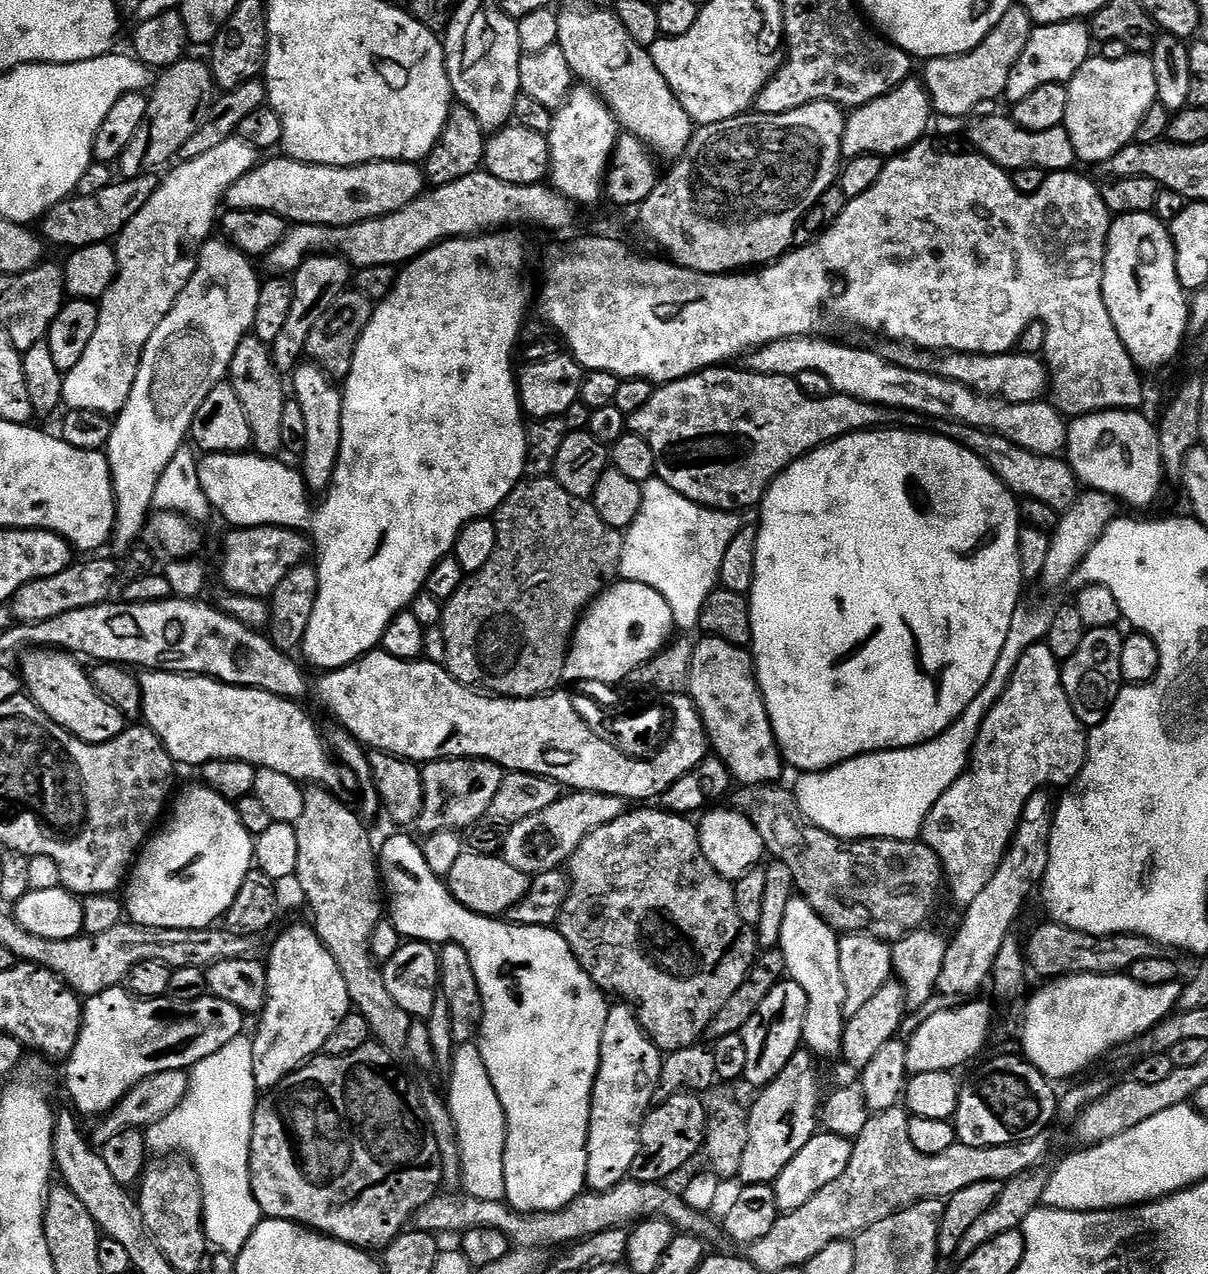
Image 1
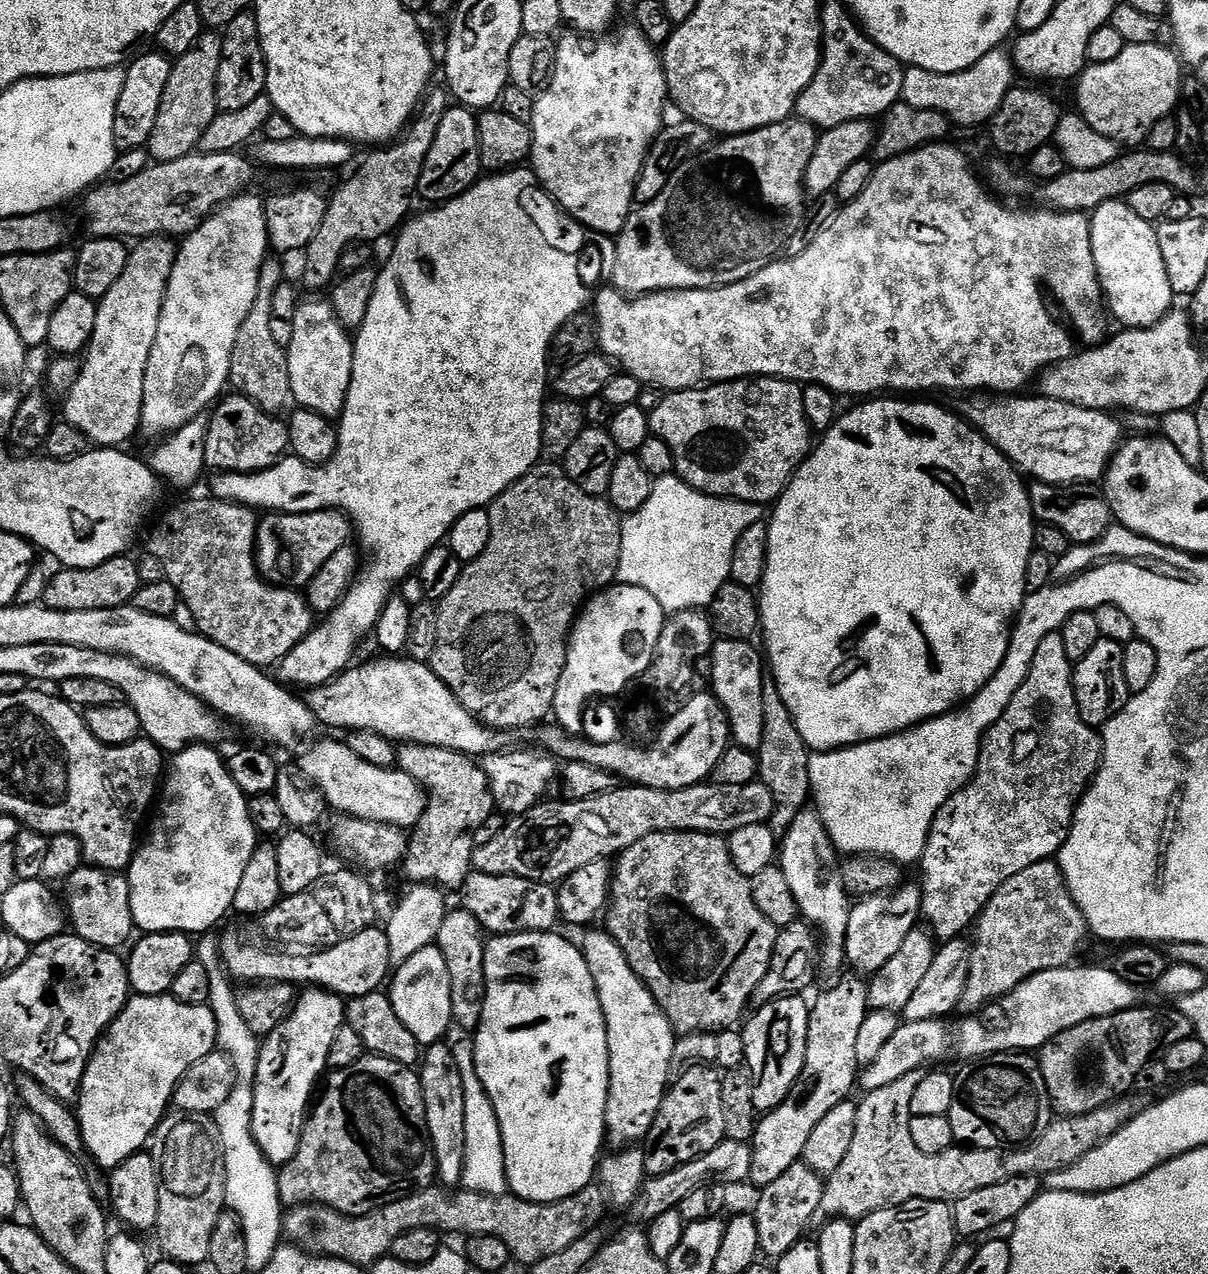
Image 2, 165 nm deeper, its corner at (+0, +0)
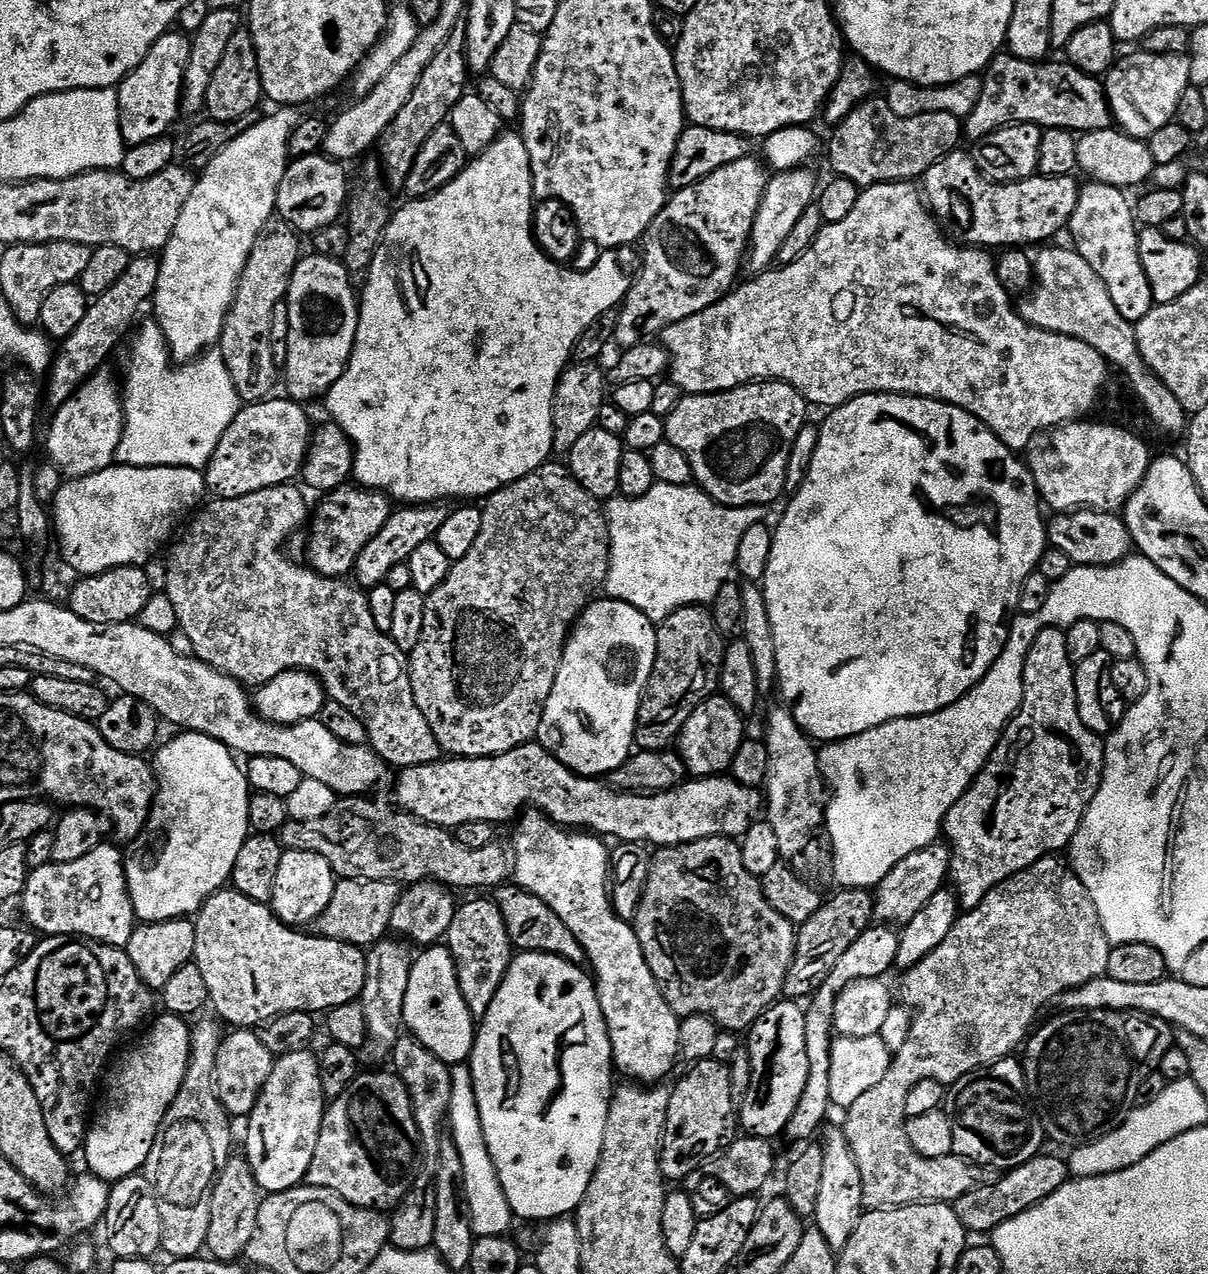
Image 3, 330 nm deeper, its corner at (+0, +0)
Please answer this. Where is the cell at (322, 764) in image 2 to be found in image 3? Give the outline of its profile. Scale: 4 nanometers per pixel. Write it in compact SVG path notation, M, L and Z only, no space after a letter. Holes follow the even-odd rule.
M539 742L523 744L501 756L483 756L473 760L441 758L433 764L401 768L397 776L400 777L396 780L395 807L428 824L437 824L440 828L455 830L466 822L490 822L493 826L501 826L507 820L515 821L525 810L535 809L552 823L568 830L587 830L601 838L613 836L613 841L626 844L656 844L657 849L673 848L715 836L743 838L752 824L761 819L766 804L760 788L742 786L728 774L692 778L668 792L622 792L603 779L577 776L565 764L558 762L558 758L554 758L554 754L547 752Z

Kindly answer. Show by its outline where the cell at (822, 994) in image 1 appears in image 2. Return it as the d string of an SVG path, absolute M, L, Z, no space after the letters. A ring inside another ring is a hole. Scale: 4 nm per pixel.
M803 810L797 814L778 844L778 866L782 874L786 874L786 883L797 903L799 915L822 937L818 948L818 964L823 971L825 968L828 972L845 967L844 939L852 913L850 896L842 883L841 873L832 869L831 851L833 849L830 847L828 832L819 815L812 810Z

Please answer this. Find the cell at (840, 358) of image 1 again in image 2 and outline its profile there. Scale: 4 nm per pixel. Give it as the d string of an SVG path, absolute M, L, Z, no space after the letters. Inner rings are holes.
M976 394L965 399L968 401L963 415L1025 477L1057 486L1092 486L1095 480L1097 483L1122 443L1121 421L1108 412L1054 402L1054 398L1039 394L1028 395L1000 394L993 398Z

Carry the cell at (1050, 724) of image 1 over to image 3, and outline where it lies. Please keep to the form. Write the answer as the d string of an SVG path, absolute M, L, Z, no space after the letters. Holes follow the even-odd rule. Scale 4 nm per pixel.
M1044 628L1038 638L1034 638L1034 646L1030 646L1030 654L1026 654L1024 663L1024 697L1022 706L1016 711L1014 719L1008 723L1004 733L1000 735L1000 741L996 749L992 751L992 757L984 764L984 769L976 775L972 787L946 814L944 819L943 835L946 843L952 850L952 871L950 873L950 884L960 899L960 906L964 912L974 910L1002 882L1006 882L1014 874L1034 866L1043 856L1060 854L1071 845L1074 834L1079 830L1082 818L1094 798L1094 794L1100 785L1100 779L1104 776L1104 740L1090 731L1086 722L1082 722L1082 714L1078 714L1078 694L1076 693L1076 665L1070 662L1070 653L1066 651L1066 631L1063 628Z

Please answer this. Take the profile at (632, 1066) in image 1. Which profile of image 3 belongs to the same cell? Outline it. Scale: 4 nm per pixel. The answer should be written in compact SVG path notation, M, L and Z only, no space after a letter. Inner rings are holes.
M543 814L525 815L516 826L516 833L512 836L512 844L510 843L510 852L514 857L515 883L530 894L542 898L542 902L546 902L546 906L550 906L550 910L554 910L554 914L558 914L558 918L562 918L562 922L570 926L570 934L574 934L574 938L582 946L587 963L592 963L590 972L596 981L598 1002L606 1018L615 1071L625 1072L628 1075L625 1077L632 1082L645 1086L659 1085L671 1074L672 1067L680 1056L678 1034L681 1017L670 1010L660 983L654 978L650 966L646 966L646 954L642 954L635 927L629 921L618 918L616 909L612 906L609 845L604 845L607 843L595 834L565 830Z

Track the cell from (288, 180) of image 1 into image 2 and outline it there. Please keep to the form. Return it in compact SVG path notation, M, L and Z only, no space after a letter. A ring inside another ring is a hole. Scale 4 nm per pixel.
M197 150L191 156L178 158L178 162L153 163L146 170L142 170L142 174L130 178L130 182L101 183L83 197L83 200L85 199L84 220L88 223L89 230L92 231L89 233L96 238L110 236L127 238L132 242L139 242L149 236L183 238L195 230L203 220L208 219L217 208L221 208L235 196L247 193L251 189L248 187L251 186L257 169L249 157L248 160L240 152L202 154Z

